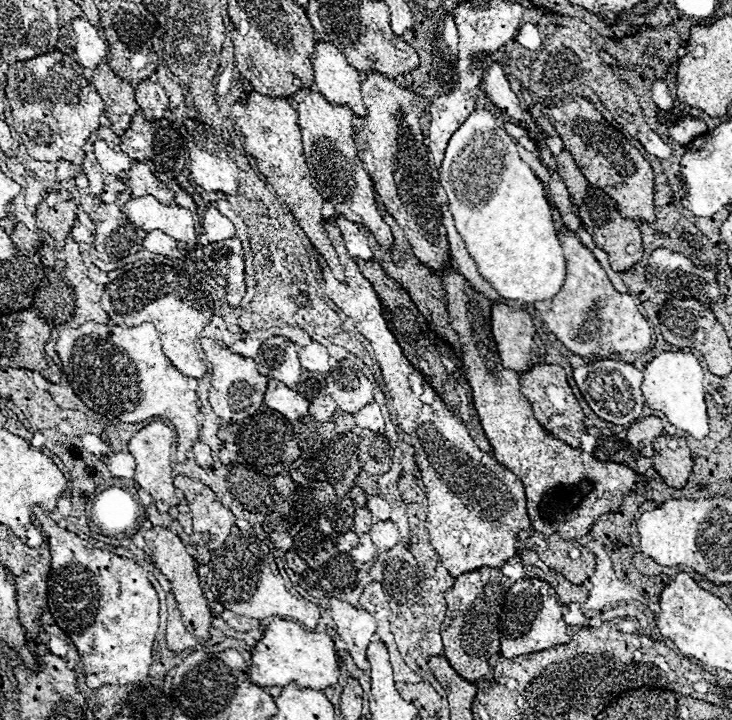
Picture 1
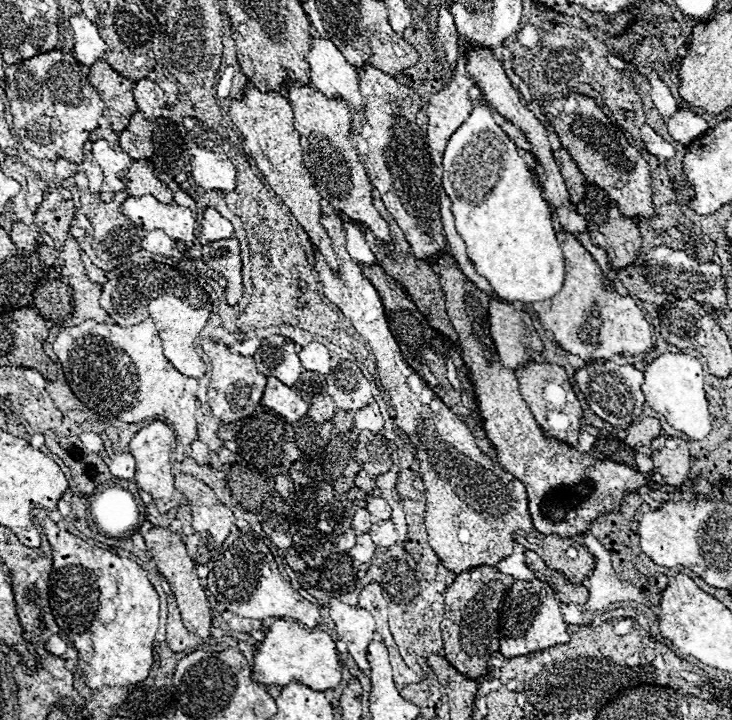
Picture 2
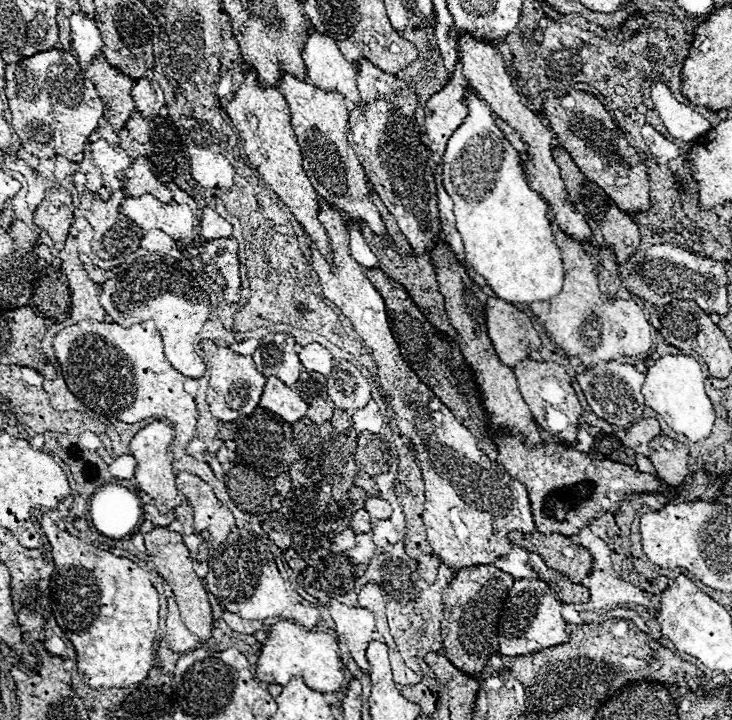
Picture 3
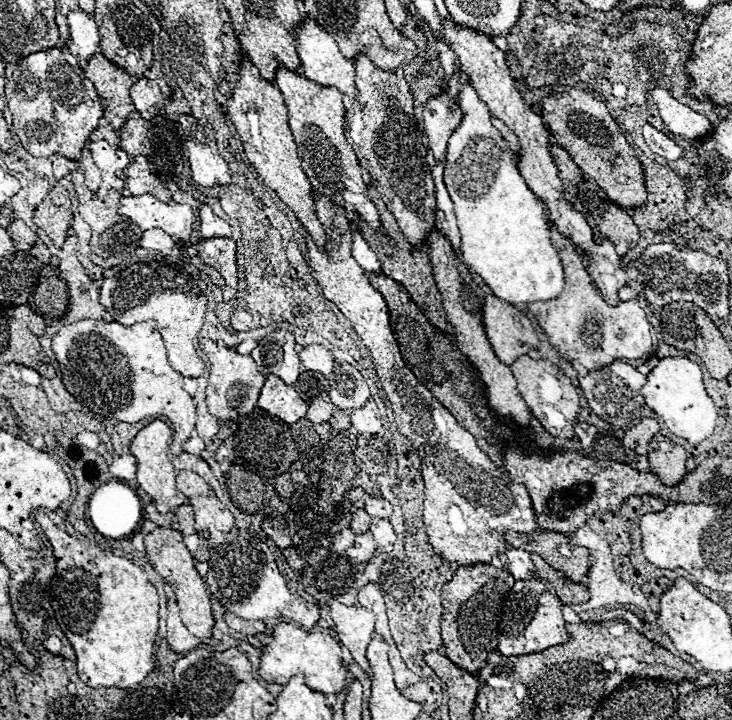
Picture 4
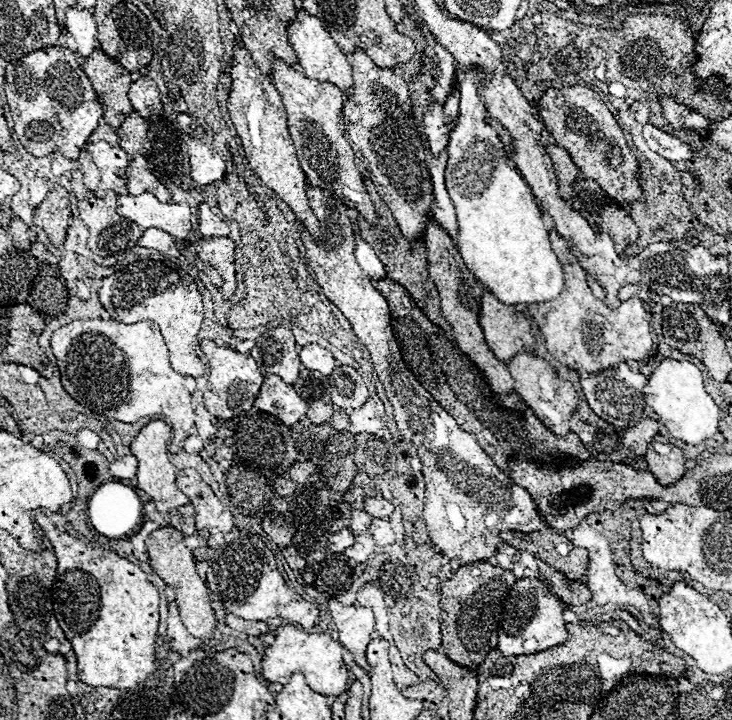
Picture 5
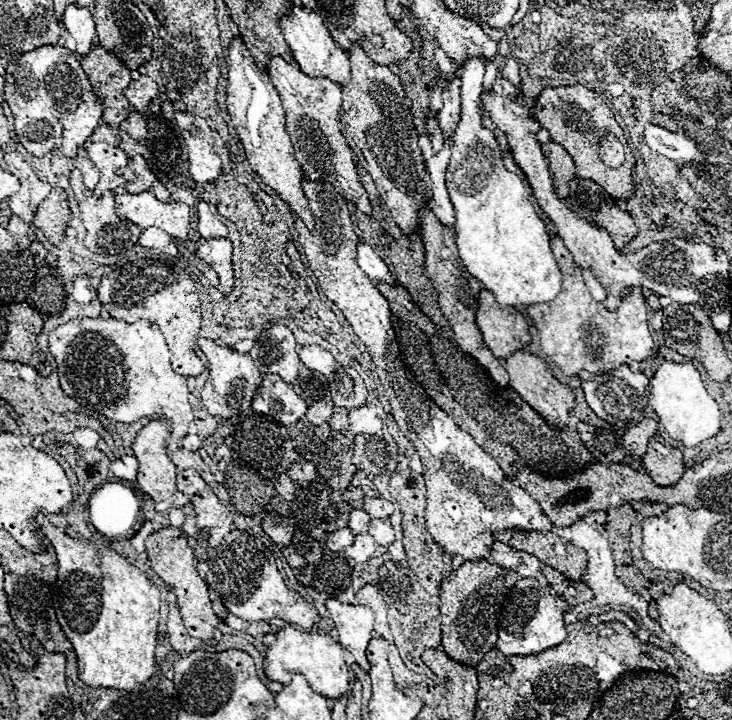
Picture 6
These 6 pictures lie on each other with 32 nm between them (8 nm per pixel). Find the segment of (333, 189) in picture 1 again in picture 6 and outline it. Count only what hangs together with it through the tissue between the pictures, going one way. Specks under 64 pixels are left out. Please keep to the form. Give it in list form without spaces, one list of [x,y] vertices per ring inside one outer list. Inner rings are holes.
[[[280,56],[272,58],[268,68],[270,80],[276,86],[282,106],[286,110],[286,130],[290,134],[290,140],[294,144],[294,154],[304,170],[304,174],[312,182],[324,182],[330,184],[346,202],[362,210],[364,214],[372,216],[372,204],[370,198],[358,180],[358,172],[354,166],[352,150],[342,136],[340,130],[340,104],[342,104],[342,90],[338,84],[330,82],[328,78],[310,78],[292,64],[284,62]]]

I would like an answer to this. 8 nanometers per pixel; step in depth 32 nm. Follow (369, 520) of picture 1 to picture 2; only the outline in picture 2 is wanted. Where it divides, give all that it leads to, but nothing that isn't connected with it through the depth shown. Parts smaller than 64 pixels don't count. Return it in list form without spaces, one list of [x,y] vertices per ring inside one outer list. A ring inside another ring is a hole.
[[[358,508],[356,514],[354,514],[354,520],[352,520],[352,528],[354,528],[356,534],[364,534],[364,532],[370,530],[372,522],[374,522],[374,520],[372,520],[372,516],[368,514],[368,510],[366,510],[366,508]]]

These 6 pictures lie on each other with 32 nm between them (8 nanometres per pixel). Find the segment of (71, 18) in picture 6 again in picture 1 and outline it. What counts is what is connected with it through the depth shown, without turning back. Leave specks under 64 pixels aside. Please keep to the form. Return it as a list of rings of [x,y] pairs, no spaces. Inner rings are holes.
[[[84,16],[74,20],[76,32],[76,54],[74,60],[84,68],[96,68],[100,62],[106,62],[108,46],[98,36],[98,28],[94,28]]]

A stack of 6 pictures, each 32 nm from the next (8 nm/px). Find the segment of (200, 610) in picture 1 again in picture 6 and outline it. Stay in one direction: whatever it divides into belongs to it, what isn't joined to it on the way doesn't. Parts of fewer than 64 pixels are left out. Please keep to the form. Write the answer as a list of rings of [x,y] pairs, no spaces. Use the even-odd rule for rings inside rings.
[[[160,528],[156,532],[152,532],[146,538],[146,552],[148,552],[148,560],[152,570],[172,588],[172,592],[176,594],[176,602],[182,614],[182,622],[186,626],[186,630],[200,640],[210,640],[214,636],[214,630],[218,626],[218,618],[212,610],[212,602],[208,598],[208,586],[206,582],[200,578],[198,570],[196,570],[196,560],[194,560],[194,552],[186,542],[186,536],[182,530],[178,528]]]

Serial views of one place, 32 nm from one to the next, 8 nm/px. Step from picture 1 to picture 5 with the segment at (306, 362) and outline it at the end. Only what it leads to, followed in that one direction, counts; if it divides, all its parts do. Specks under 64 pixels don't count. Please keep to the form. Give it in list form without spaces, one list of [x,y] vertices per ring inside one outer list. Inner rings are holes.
[[[308,344],[298,354],[300,354],[300,362],[308,370],[322,372],[324,376],[330,376],[332,370],[336,368],[336,362],[334,362],[332,352],[326,350],[326,348],[322,348],[322,346],[318,346],[318,344]]]

